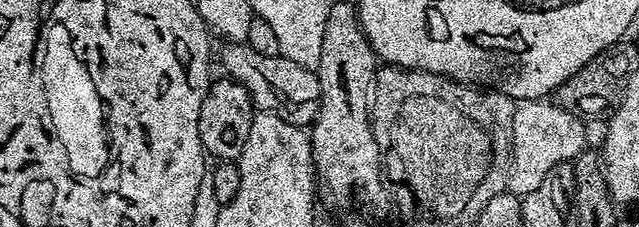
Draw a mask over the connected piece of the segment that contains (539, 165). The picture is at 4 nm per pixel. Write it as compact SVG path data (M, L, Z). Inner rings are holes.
M541 99L519 102L512 121L514 142L510 148L509 190L519 197L525 197L535 191L550 171L569 164L580 152L587 150L585 125L579 116L568 113L553 102Z

